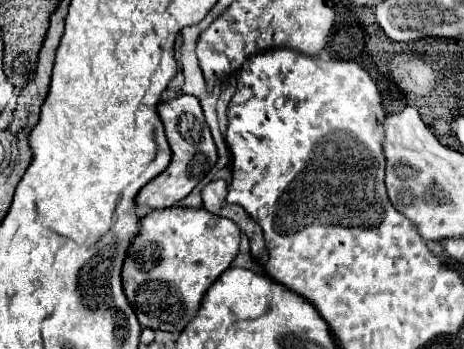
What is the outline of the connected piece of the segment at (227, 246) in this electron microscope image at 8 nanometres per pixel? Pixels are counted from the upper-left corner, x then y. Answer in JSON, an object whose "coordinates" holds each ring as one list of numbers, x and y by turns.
{"coordinates":[[170,207,156,209,142,219,142,229,134,239,122,269,124,293,142,327,180,333,196,317,200,301,210,285,230,267,240,249,240,229,226,217,218,217,206,209]]}

